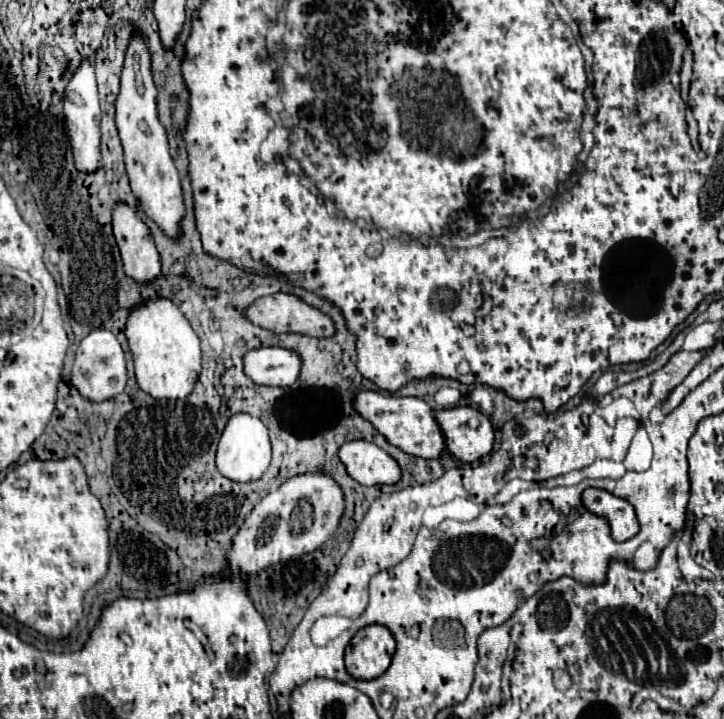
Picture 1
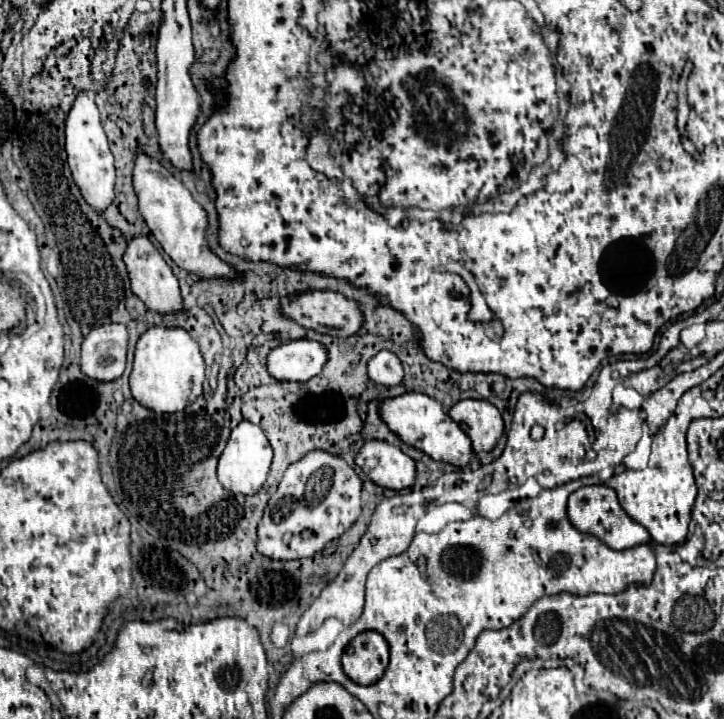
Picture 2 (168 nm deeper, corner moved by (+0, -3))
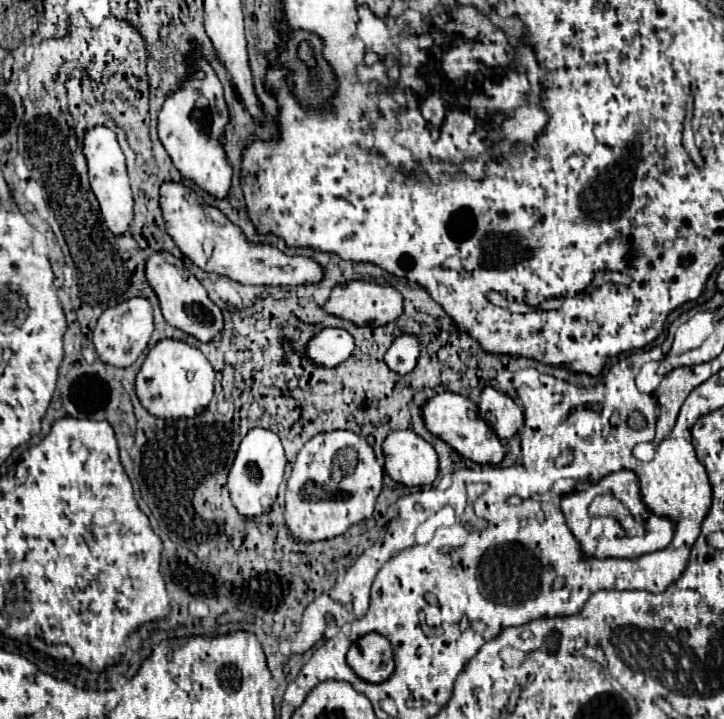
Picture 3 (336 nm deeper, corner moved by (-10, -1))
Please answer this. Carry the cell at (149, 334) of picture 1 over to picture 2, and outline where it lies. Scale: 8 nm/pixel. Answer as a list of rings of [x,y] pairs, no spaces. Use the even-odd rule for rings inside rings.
[[[150,327],[140,335],[134,351],[130,389],[134,399],[158,413],[182,411],[202,393],[204,359],[198,343],[182,327]]]

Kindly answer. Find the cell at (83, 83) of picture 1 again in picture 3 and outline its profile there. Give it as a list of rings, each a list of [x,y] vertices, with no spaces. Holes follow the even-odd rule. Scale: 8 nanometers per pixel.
[[[98,125],[84,135],[84,155],[88,159],[88,173],[90,173],[90,185],[92,191],[100,203],[100,213],[106,221],[106,227],[114,235],[122,235],[130,229],[130,223],[134,219],[134,201],[130,191],[130,181],[126,175],[126,163],[122,149],[116,141],[114,131],[110,131],[104,125]]]

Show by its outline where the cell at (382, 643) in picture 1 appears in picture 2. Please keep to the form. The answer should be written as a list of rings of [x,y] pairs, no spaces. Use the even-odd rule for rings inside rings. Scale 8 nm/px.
[[[378,631],[358,633],[344,649],[344,673],[358,685],[376,683],[388,667],[388,641]]]

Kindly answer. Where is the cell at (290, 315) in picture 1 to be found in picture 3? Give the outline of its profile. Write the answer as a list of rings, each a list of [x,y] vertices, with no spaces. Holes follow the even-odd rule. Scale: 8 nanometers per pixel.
[[[350,281],[346,285],[338,285],[332,289],[332,295],[326,301],[324,311],[348,319],[356,325],[386,325],[402,315],[404,311],[402,305],[404,305],[404,297],[396,287],[368,283],[368,281]]]

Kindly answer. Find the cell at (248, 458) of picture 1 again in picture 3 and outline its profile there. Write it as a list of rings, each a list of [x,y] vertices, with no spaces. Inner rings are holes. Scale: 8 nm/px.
[[[260,427],[248,431],[248,435],[240,443],[240,449],[236,453],[234,465],[228,475],[230,499],[242,517],[254,519],[254,517],[270,511],[272,503],[276,501],[278,487],[282,483],[284,465],[286,465],[284,449],[282,449],[282,443],[276,433],[272,433],[268,429],[260,429]]]

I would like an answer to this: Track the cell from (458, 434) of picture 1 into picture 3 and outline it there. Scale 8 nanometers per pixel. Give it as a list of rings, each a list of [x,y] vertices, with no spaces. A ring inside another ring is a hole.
[[[486,387],[480,397],[480,415],[490,421],[500,439],[512,439],[524,425],[524,413],[520,405],[506,393]]]

